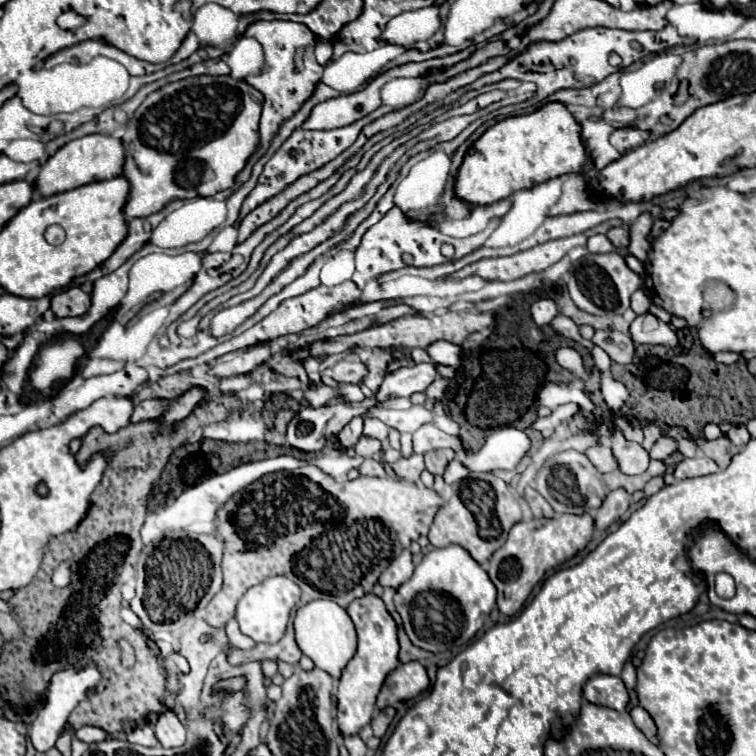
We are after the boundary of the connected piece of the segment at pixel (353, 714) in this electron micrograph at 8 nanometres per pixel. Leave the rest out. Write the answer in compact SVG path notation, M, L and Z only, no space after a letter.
M367 594L347 606L347 612L355 624L357 636L359 636L359 646L357 654L351 658L351 662L345 666L343 676L339 680L339 690L337 690L337 724L343 736L355 736L361 732L363 726L371 722L371 714L375 708L377 694L383 686L383 680L387 678L389 672L393 672L399 666L397 652L399 652L399 642L397 642L397 626L395 620L389 616L385 610L385 604L381 598L375 594Z

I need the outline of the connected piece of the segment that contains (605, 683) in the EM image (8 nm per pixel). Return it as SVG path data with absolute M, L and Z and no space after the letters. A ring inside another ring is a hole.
M597 674L597 676L587 680L587 684L583 686L583 692L591 704L607 706L607 708L613 708L617 712L623 712L629 704L627 688L625 688L623 680L617 676Z

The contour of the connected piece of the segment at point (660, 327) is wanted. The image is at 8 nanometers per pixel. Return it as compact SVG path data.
M653 314L637 316L629 328L629 334L635 344L663 344L663 346L671 346L671 348L675 348L679 344L677 334L665 322L655 318Z

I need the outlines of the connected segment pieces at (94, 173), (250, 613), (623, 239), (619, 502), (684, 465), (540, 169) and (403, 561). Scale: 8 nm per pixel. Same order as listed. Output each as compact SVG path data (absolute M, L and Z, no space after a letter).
M89 134L71 140L69 144L59 148L57 154L43 164L41 174L35 178L35 186L43 196L53 196L95 180L111 180L115 176L121 176L123 164L125 164L125 148L121 138L113 138L105 134Z
M273 576L259 582L257 586L251 586L237 604L237 620L241 632L253 638L255 642L267 642L267 644L279 642L287 628L291 608L299 602L299 596L301 596L301 588L287 576Z
M611 228L611 230L607 232L607 238L611 240L611 244L613 244L615 248L623 250L623 248L629 246L629 240L631 240L629 228Z
M613 490L605 498L603 506L595 514L595 528L597 530L607 530L619 516L623 516L629 508L629 494L625 490Z
M695 456L695 458L685 458L683 462L679 462L675 466L673 476L677 480L681 480L681 478L693 478L693 476L713 474L717 470L719 470L719 466L711 458L707 458L707 456Z
M549 102L531 114L505 118L491 126L465 154L455 194L475 206L493 204L517 190L533 188L557 176L581 174L589 168L593 168L593 160L581 138L581 124L565 104Z
M403 550L391 564L389 568L379 576L379 584L385 588L399 588L399 584L403 584L405 580L411 578L413 572L413 562L411 562L411 554L409 550Z

